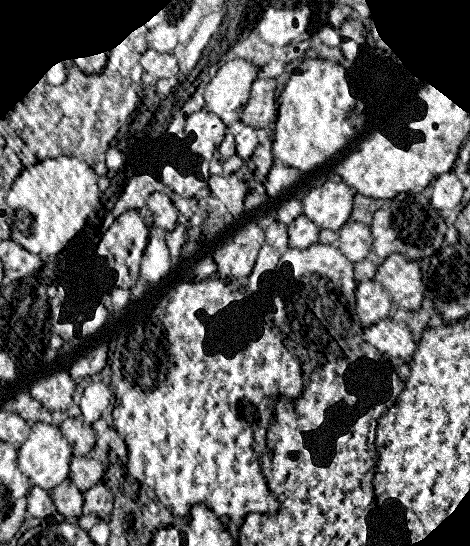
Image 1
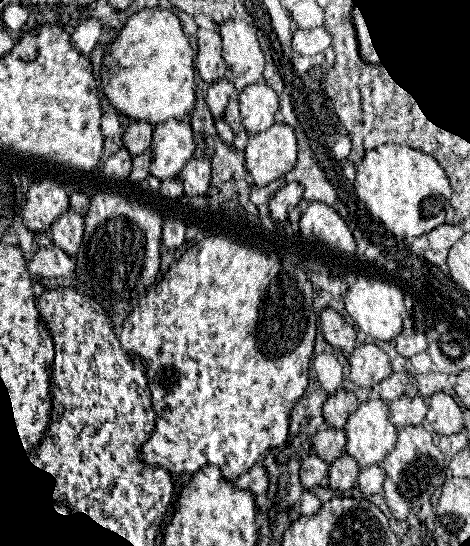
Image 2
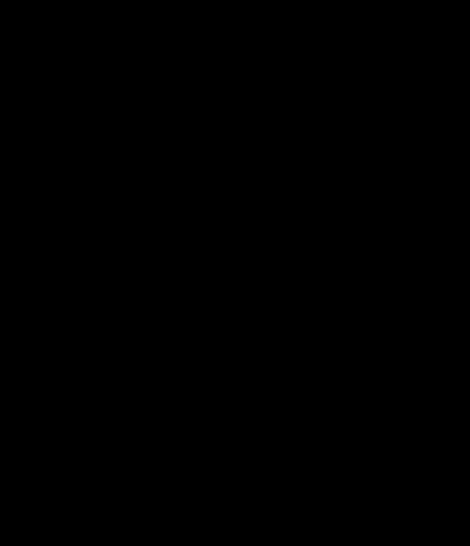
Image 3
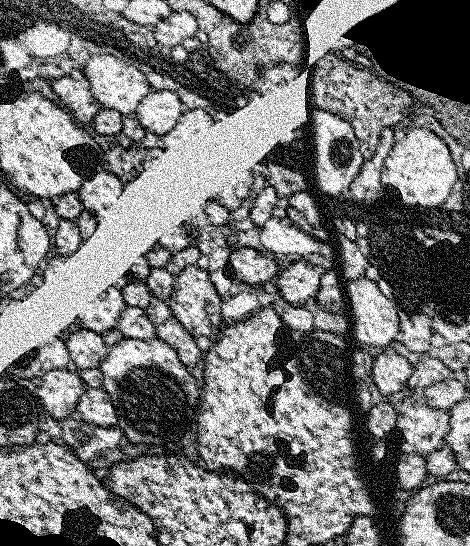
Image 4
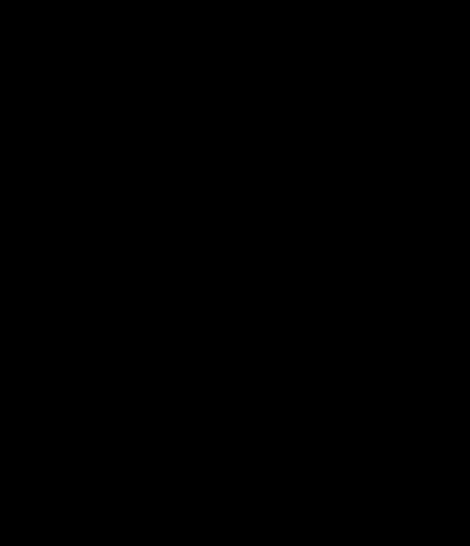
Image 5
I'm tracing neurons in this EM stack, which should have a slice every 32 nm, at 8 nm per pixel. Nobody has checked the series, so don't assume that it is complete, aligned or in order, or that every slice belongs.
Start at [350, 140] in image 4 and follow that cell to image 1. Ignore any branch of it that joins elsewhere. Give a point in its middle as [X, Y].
[48, 206]

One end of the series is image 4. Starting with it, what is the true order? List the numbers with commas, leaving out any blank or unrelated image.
4, 2, 1

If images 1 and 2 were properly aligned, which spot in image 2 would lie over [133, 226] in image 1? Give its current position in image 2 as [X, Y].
[312, 217]

